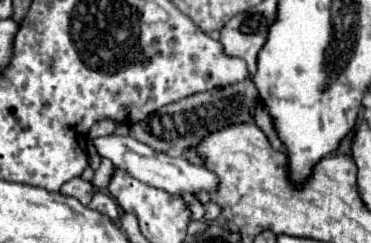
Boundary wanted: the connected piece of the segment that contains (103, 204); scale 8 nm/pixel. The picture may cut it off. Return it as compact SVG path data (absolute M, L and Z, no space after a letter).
M97 191L97 193L93 195L93 199L91 199L91 203L89 203L87 207L89 207L89 209L93 209L93 211L103 213L103 215L107 215L107 217L111 217L111 221L115 221L117 225L121 223L121 221L119 221L119 207L117 207L115 199L113 199L113 197L109 197L107 193Z

